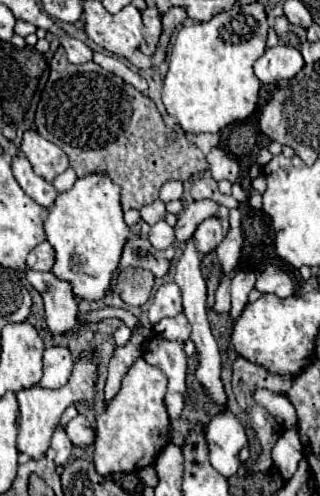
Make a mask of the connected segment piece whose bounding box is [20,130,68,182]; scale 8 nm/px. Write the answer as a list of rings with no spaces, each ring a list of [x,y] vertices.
[[[36,130],[24,132],[20,148],[30,160],[32,170],[46,182],[52,182],[58,174],[68,168],[68,156],[56,144],[42,138]]]

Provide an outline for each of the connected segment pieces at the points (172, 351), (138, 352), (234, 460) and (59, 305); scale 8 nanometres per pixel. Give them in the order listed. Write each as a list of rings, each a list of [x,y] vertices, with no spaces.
[[[152,338],[144,348],[144,360],[156,368],[160,368],[168,376],[168,392],[164,396],[166,410],[170,418],[178,418],[184,408],[184,392],[186,392],[186,370],[188,356],[184,352],[184,342],[168,342],[166,338]]]
[[[140,326],[132,334],[130,344],[126,344],[124,348],[116,348],[114,350],[114,356],[112,356],[110,364],[108,364],[108,380],[106,380],[106,388],[104,388],[104,402],[106,402],[106,406],[120,392],[122,378],[126,376],[130,366],[142,356],[142,348],[144,348],[144,340],[146,338],[150,338],[150,332],[144,326]]]
[[[224,410],[216,414],[206,426],[210,462],[222,476],[234,476],[240,468],[240,450],[248,444],[246,430],[242,422],[230,412]]]
[[[26,270],[26,280],[40,292],[44,306],[46,306],[46,324],[48,330],[52,334],[66,334],[70,332],[70,328],[76,326],[76,298],[72,296],[72,288],[68,288],[68,284],[64,284],[62,280],[56,280],[56,276],[52,276],[52,272],[36,272],[36,270]]]

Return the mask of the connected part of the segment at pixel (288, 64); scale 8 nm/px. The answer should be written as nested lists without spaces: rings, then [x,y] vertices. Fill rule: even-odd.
[[[278,44],[274,48],[266,48],[266,52],[256,60],[254,74],[260,82],[272,84],[278,80],[294,78],[304,66],[304,58],[292,46]]]

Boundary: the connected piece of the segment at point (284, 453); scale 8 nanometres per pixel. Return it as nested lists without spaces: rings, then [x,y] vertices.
[[[292,426],[276,442],[276,446],[272,450],[272,460],[274,460],[274,466],[278,468],[278,472],[282,474],[282,478],[290,480],[302,458],[304,458],[304,450],[302,450],[298,426]]]

